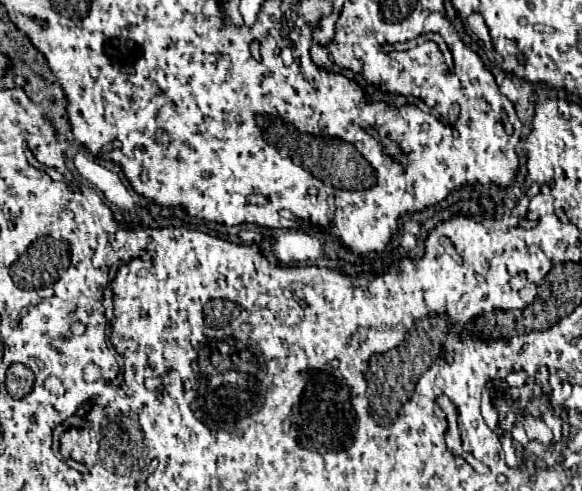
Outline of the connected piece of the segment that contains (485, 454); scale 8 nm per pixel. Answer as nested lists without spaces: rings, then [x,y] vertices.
[[[473,426],[473,430],[459,430],[463,450],[471,452],[485,466],[495,466],[501,454],[501,442],[495,430],[489,426]]]

